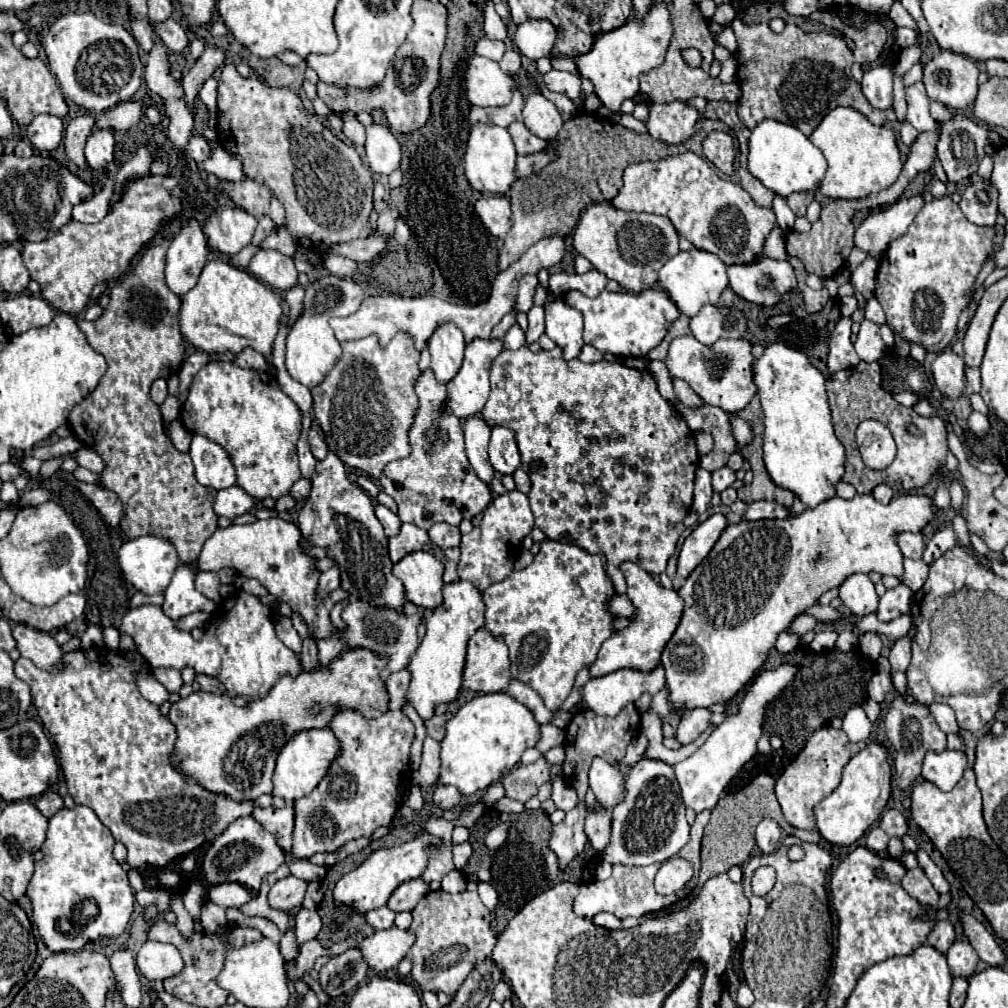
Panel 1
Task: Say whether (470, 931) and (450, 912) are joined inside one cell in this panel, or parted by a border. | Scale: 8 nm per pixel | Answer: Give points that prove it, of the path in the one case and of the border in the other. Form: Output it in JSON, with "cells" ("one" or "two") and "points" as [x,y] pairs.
{"cells":"one","points":[[452,925]]}

